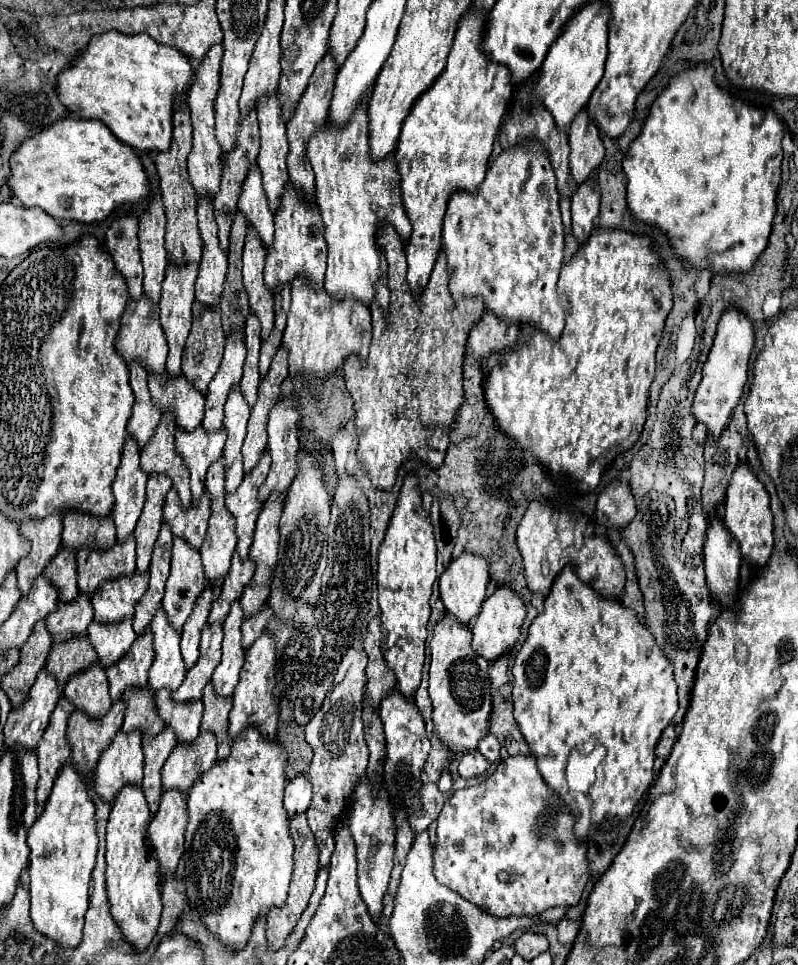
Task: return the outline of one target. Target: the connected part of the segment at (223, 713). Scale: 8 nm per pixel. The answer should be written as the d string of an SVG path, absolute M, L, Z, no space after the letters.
M207 684L203 692L203 726L201 730L213 732L217 736L217 760L223 762L229 756L231 740L227 738L227 716L231 712L231 698L221 698L213 692L213 686Z

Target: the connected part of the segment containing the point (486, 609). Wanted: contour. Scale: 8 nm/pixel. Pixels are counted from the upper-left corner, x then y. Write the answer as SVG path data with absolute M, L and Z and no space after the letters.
M495 588L495 592L485 598L481 612L477 616L477 622L473 626L473 650L485 658L487 662L495 662L501 656L509 654L513 650L513 646L519 642L521 636L521 624L525 618L525 604L523 600L509 588Z

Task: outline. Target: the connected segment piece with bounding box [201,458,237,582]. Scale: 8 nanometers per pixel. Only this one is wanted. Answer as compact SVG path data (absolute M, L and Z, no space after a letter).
M223 458L217 460L207 474L205 486L207 492L211 496L211 518L209 518L209 530L205 536L205 542L201 546L201 560L203 560L203 568L205 568L205 576L209 582L217 582L217 580L225 580L225 576L229 576L229 564L231 558L235 554L235 544L237 544L237 536L235 536L235 522L229 516L229 512L225 510L225 490L223 490Z

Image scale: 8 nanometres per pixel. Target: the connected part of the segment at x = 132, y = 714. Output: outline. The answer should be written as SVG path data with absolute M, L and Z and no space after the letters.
M129 688L129 692L123 692L123 700L127 706L123 732L137 732L141 730L143 736L155 736L165 728L161 718L155 712L153 704L153 692L151 690L135 690Z

